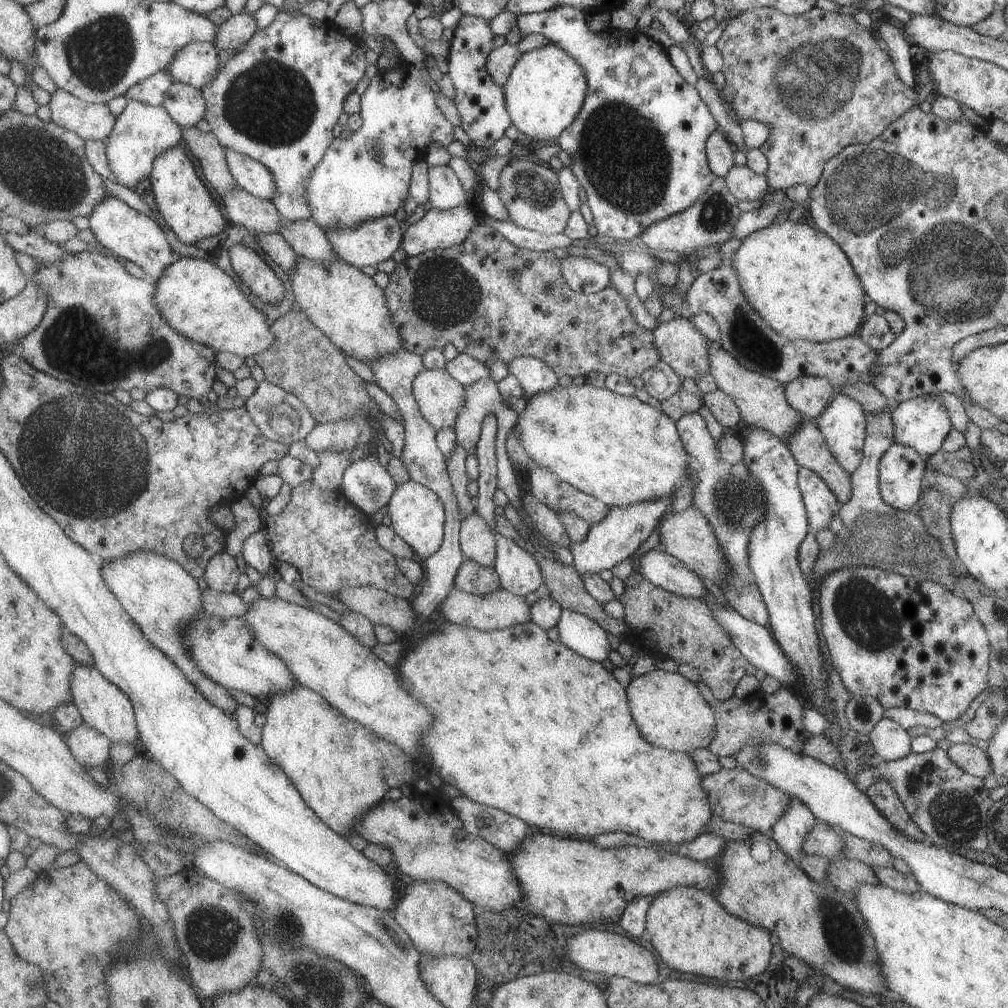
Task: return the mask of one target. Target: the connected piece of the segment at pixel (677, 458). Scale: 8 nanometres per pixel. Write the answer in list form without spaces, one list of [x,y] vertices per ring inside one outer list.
[[[587,382],[566,388],[559,385],[549,392],[530,397],[525,412],[519,416],[517,428],[521,430],[523,448],[539,466],[549,468],[571,486],[610,507],[671,496],[685,477],[687,454],[679,440],[675,422],[634,396],[619,396],[605,387],[597,388]]]

